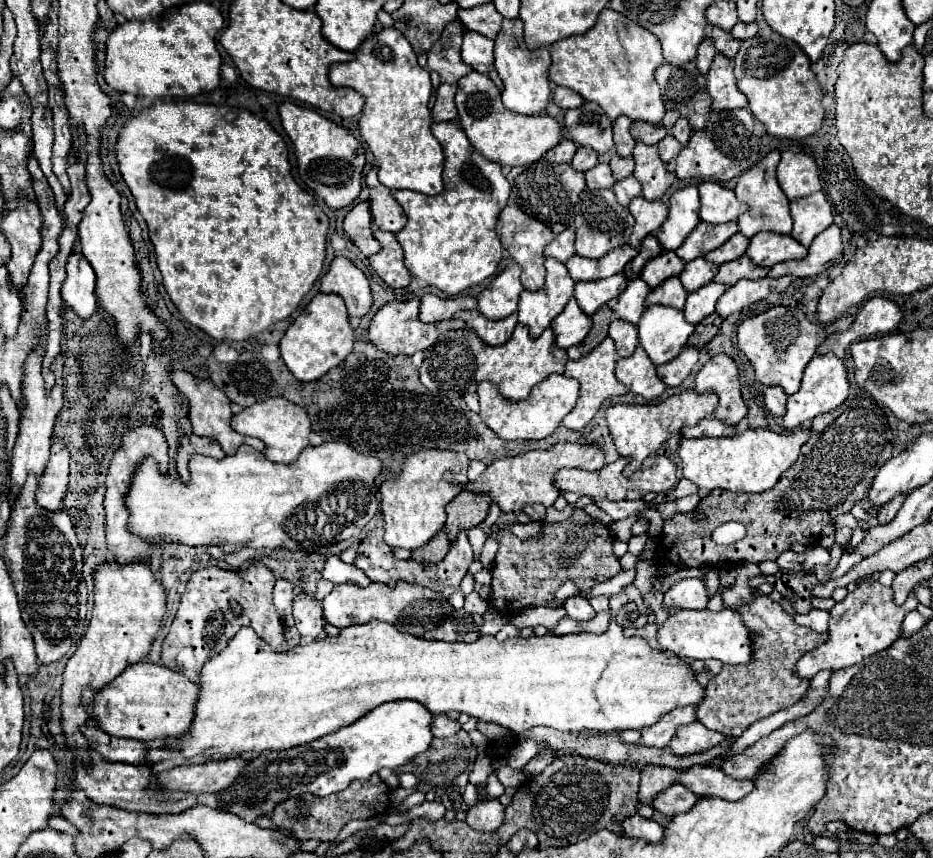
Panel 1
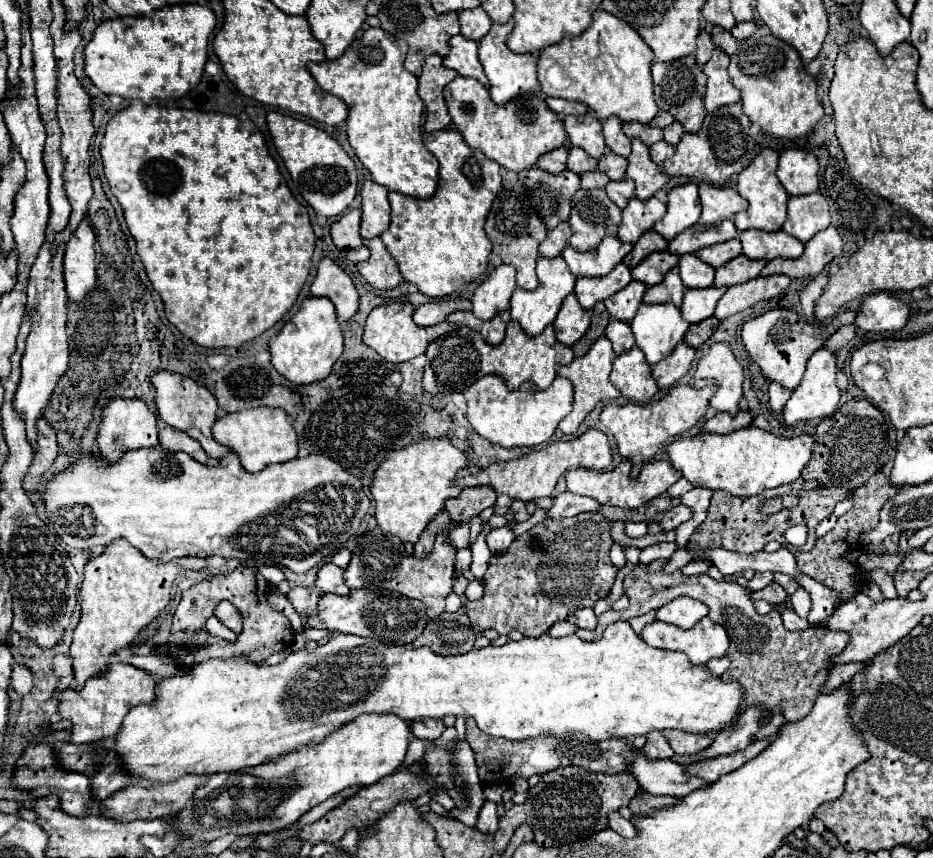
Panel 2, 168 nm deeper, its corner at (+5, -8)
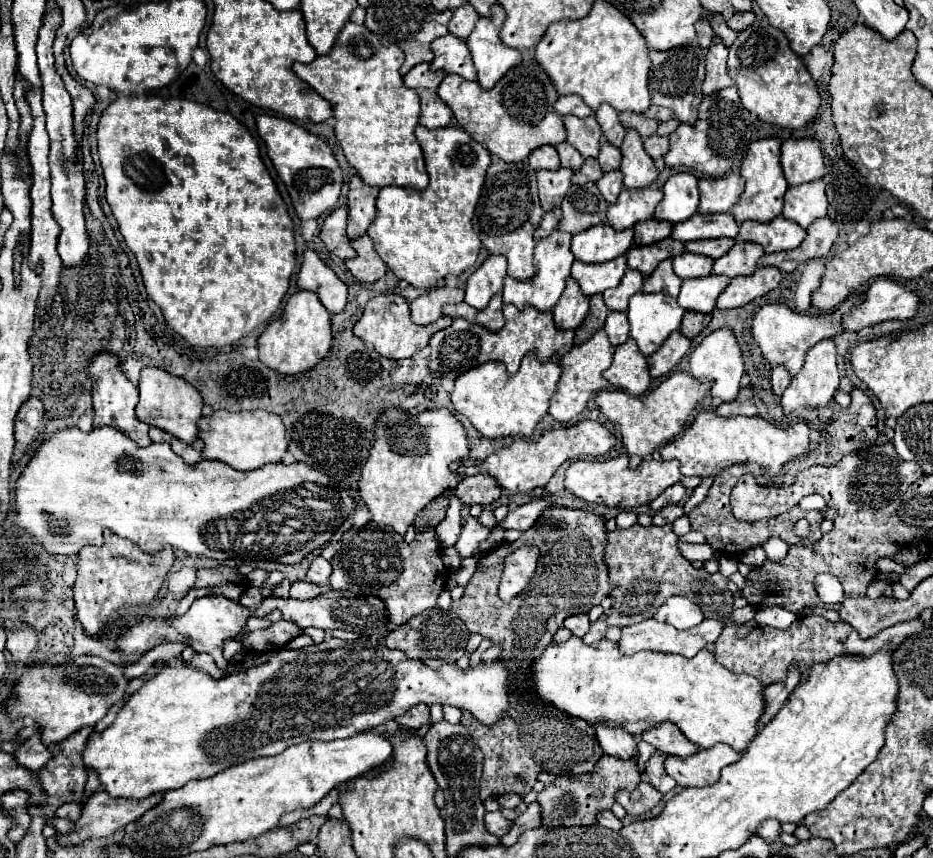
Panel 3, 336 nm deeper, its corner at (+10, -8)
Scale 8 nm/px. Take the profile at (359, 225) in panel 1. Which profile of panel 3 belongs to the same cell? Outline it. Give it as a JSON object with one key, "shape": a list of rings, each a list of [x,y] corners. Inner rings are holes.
{"shape":[[[337,207],[335,211],[331,211],[321,227],[321,241],[325,243],[325,247],[335,253],[341,259],[353,259],[357,253],[353,251],[353,247],[349,245],[349,237],[345,235],[345,227],[347,227],[347,207]]]}

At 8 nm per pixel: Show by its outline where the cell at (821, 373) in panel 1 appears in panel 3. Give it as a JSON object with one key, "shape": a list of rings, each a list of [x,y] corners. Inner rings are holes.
{"shape":[[[831,339],[819,341],[807,351],[803,369],[791,377],[789,387],[781,395],[781,405],[785,413],[791,413],[799,407],[827,407],[839,387],[839,371],[837,371],[837,351]]]}

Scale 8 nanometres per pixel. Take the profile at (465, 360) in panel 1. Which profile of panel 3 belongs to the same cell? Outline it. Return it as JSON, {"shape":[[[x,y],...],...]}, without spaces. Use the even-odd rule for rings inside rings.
{"shape":[[[512,304],[503,306],[505,325],[499,331],[489,331],[483,325],[469,323],[465,319],[455,319],[447,329],[435,333],[429,341],[431,345],[431,359],[429,367],[433,369],[435,375],[439,377],[449,377],[457,379],[463,371],[477,367],[487,361],[501,361],[507,365],[509,373],[515,373],[519,369],[519,363],[525,353],[537,351],[537,357],[551,359],[553,353],[565,355],[573,347],[573,331],[561,331],[553,323],[553,311],[535,311],[535,307],[525,307],[517,309]]]}

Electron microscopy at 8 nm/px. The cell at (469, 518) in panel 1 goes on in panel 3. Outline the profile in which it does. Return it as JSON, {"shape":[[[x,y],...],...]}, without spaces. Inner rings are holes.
{"shape":[[[485,473],[465,477],[463,481],[459,481],[459,485],[453,491],[465,505],[473,505],[473,503],[489,505],[497,501],[501,495],[501,487],[497,487],[497,481]]]}

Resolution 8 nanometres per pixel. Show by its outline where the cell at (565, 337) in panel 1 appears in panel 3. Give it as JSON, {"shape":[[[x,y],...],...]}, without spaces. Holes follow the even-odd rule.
{"shape":[[[569,277],[567,287],[553,309],[555,325],[559,329],[577,329],[585,319],[587,311],[589,311],[589,297],[581,291],[579,283],[573,277]]]}

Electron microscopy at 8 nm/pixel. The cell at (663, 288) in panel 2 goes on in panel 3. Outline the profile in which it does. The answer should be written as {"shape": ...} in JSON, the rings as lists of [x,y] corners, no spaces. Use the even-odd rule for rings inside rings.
{"shape":[[[665,259],[661,265],[657,265],[657,269],[645,277],[643,281],[643,289],[645,293],[669,293],[671,297],[677,297],[681,289],[681,279],[675,275],[673,271],[673,261]]]}

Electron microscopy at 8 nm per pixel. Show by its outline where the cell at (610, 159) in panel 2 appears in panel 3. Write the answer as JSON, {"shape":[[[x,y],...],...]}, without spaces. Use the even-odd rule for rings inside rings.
{"shape":[[[603,143],[601,151],[597,155],[597,161],[603,171],[615,171],[621,165],[621,151],[617,147],[613,147],[611,143]]]}

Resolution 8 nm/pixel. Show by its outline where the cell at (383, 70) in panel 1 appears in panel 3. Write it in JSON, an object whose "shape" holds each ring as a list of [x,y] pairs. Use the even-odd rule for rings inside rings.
{"shape":[[[347,21],[327,55],[319,55],[311,63],[293,63],[293,71],[299,79],[303,79],[323,99],[331,103],[335,117],[335,137],[347,161],[357,169],[359,177],[365,183],[375,187],[399,185],[399,187],[425,189],[429,185],[429,177],[425,171],[421,147],[413,133],[419,117],[419,95],[417,91],[403,85],[399,73],[401,65],[403,65],[403,51],[397,45],[385,43],[377,33],[371,33],[365,25]]]}

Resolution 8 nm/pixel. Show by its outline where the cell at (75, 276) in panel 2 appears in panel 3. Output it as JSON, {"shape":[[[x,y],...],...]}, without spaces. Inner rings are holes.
{"shape":[[[55,3],[47,5],[47,11],[43,15],[43,25],[39,29],[37,39],[37,63],[43,83],[43,109],[47,115],[47,133],[51,137],[51,153],[49,153],[49,165],[51,165],[51,199],[53,199],[53,219],[57,219],[61,227],[57,251],[67,267],[81,263],[89,249],[89,239],[85,233],[85,221],[83,221],[83,199],[85,199],[85,181],[83,181],[83,159],[79,155],[77,139],[73,135],[73,105],[71,95],[65,91],[65,85],[61,83],[61,77],[55,71],[53,65],[53,39],[57,33],[57,23],[61,23],[61,13],[57,11]]]}

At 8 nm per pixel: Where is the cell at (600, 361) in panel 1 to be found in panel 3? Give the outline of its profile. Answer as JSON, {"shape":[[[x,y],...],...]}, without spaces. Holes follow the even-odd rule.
{"shape":[[[597,331],[591,339],[587,339],[585,343],[581,345],[573,345],[569,353],[565,353],[561,359],[559,359],[559,365],[561,365],[561,379],[559,379],[559,385],[557,385],[557,391],[553,395],[553,401],[551,401],[551,407],[549,407],[549,413],[561,421],[561,423],[569,423],[573,421],[587,405],[589,397],[601,389],[607,389],[607,381],[603,379],[603,371],[611,365],[611,359],[613,359],[613,345],[609,343],[605,331]]]}

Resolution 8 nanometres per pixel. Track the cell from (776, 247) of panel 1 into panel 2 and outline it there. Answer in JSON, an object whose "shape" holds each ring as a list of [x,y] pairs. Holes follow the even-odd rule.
{"shape":[[[752,229],[740,233],[738,239],[742,241],[744,255],[748,255],[748,259],[798,259],[804,251],[804,245],[784,231],[766,233]]]}

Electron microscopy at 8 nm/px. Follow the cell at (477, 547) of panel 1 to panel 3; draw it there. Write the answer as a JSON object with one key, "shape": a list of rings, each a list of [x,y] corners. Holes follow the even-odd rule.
{"shape":[[[451,495],[451,505],[447,509],[447,517],[435,527],[435,535],[437,541],[441,543],[441,547],[453,547],[461,535],[461,501]]]}

